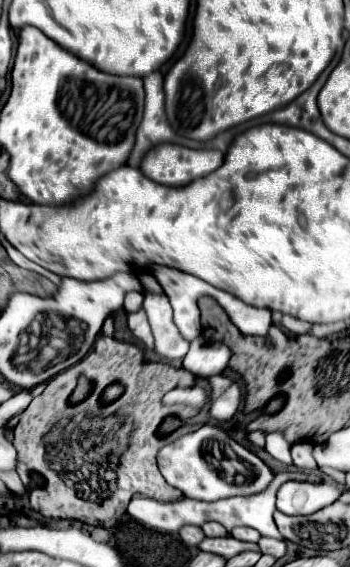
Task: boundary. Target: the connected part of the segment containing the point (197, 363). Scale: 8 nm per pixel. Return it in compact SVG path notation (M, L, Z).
M196 337L184 357L184 369L198 377L210 377L222 373L228 359L230 349L224 343L206 343L202 337Z

